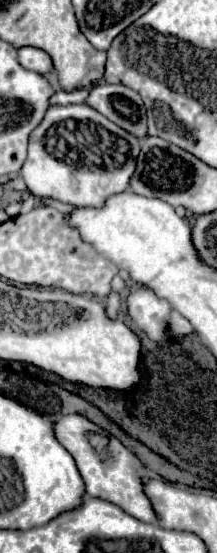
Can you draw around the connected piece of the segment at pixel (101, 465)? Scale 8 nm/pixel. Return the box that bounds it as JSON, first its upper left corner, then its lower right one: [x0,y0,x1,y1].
[53,414,157,524]

